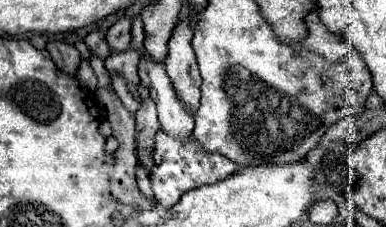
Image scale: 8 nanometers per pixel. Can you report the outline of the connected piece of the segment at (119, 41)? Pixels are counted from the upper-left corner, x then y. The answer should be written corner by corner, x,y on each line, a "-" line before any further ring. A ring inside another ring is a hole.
119,18
109,32
105,34
107,44
115,52
125,52
131,48
131,20
129,18

